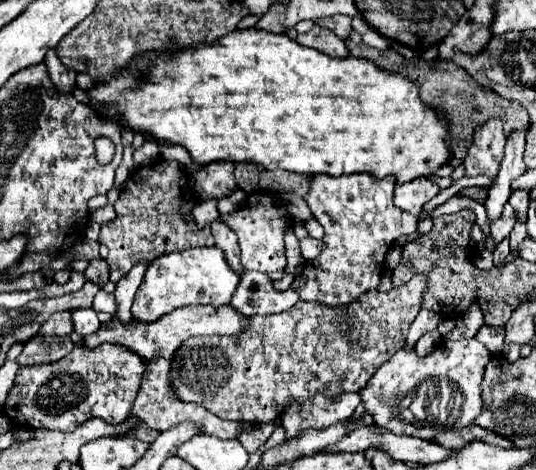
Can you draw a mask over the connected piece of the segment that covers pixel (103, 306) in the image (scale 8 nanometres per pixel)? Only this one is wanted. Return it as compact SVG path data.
M97 293L91 307L95 311L105 311L105 313L113 315L113 295L109 295L109 293Z

